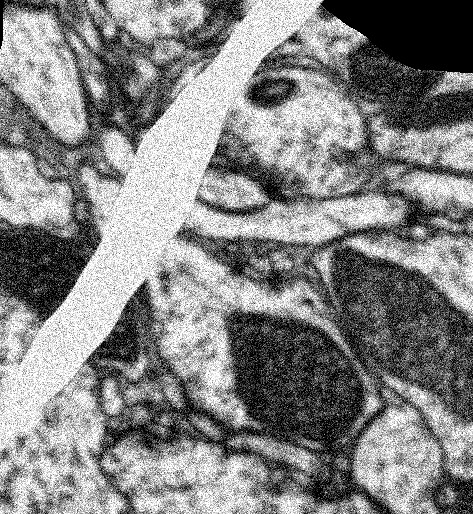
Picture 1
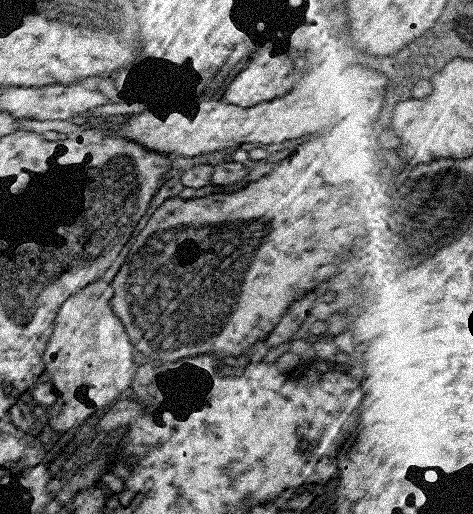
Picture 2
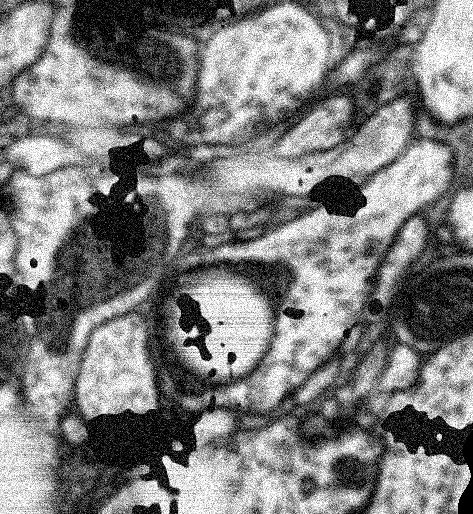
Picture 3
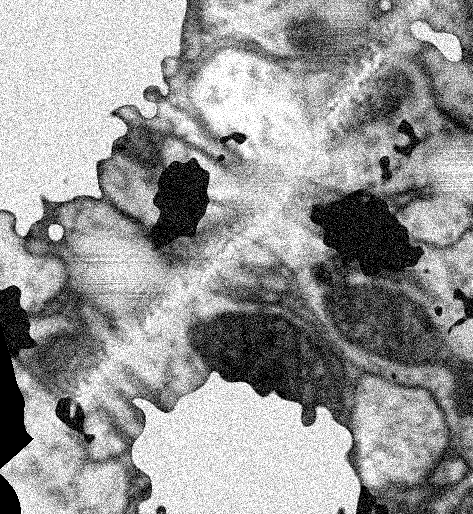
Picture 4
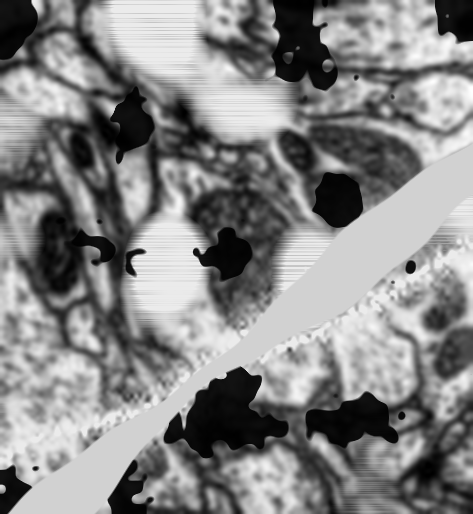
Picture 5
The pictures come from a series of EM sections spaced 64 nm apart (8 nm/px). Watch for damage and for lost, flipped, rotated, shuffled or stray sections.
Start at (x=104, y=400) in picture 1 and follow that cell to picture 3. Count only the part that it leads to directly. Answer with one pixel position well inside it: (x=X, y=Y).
(x=402, y=370)

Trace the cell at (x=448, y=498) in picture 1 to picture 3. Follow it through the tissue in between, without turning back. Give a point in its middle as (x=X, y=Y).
(x=73, y=429)

